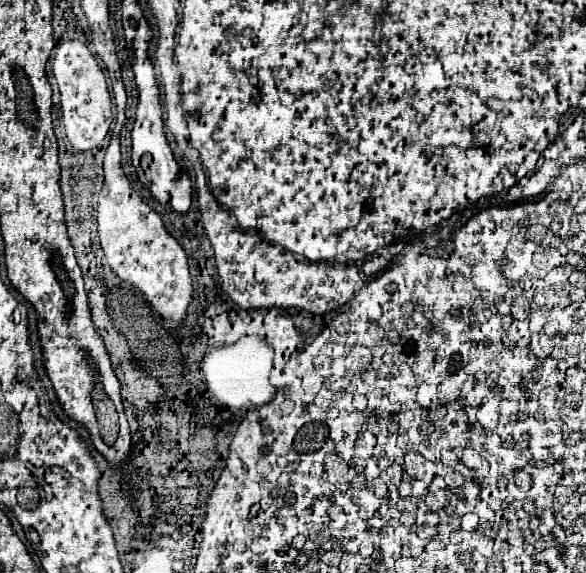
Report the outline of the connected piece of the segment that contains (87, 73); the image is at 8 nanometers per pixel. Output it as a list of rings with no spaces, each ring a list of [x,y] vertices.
[[[66,41],[56,51],[52,71],[60,87],[60,105],[68,141],[80,151],[100,147],[112,123],[112,105],[109,90],[106,89],[106,79],[96,57],[92,55],[86,43]]]

